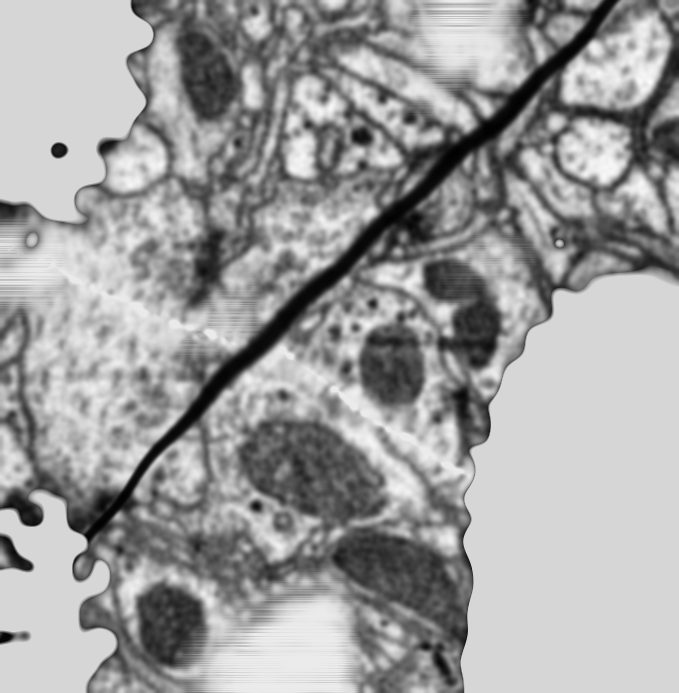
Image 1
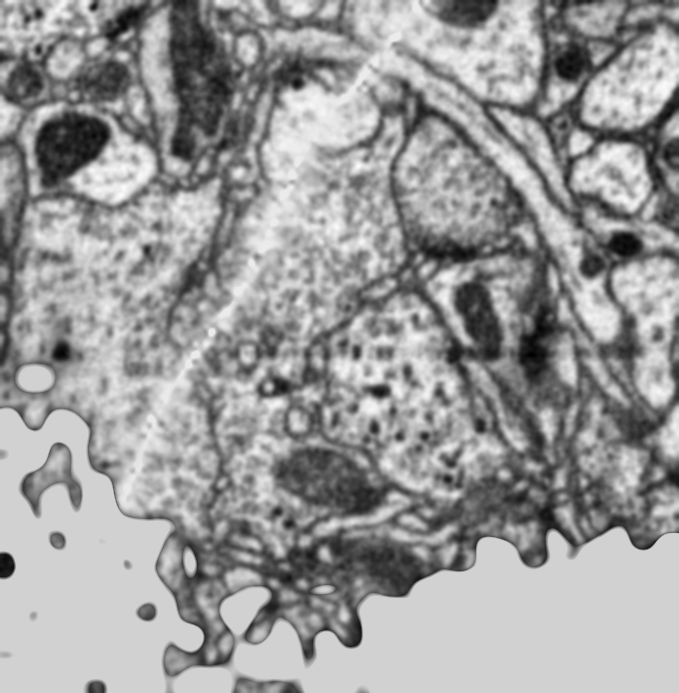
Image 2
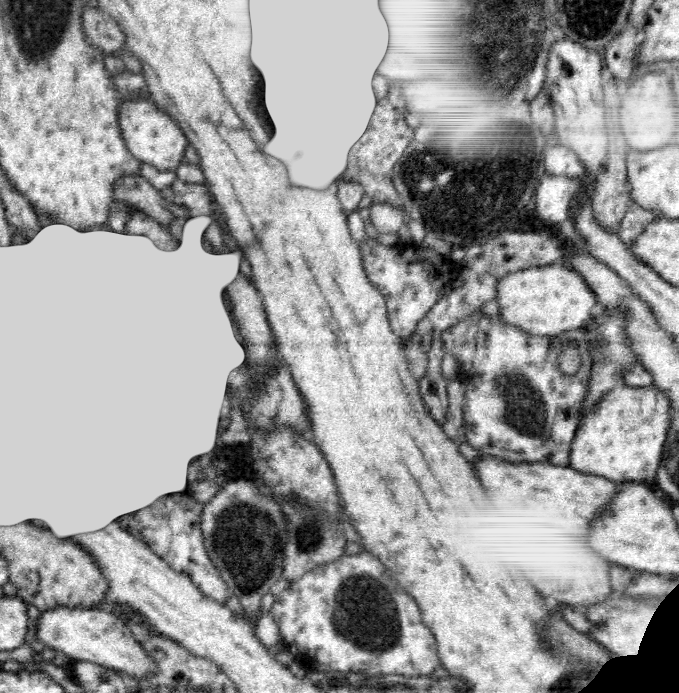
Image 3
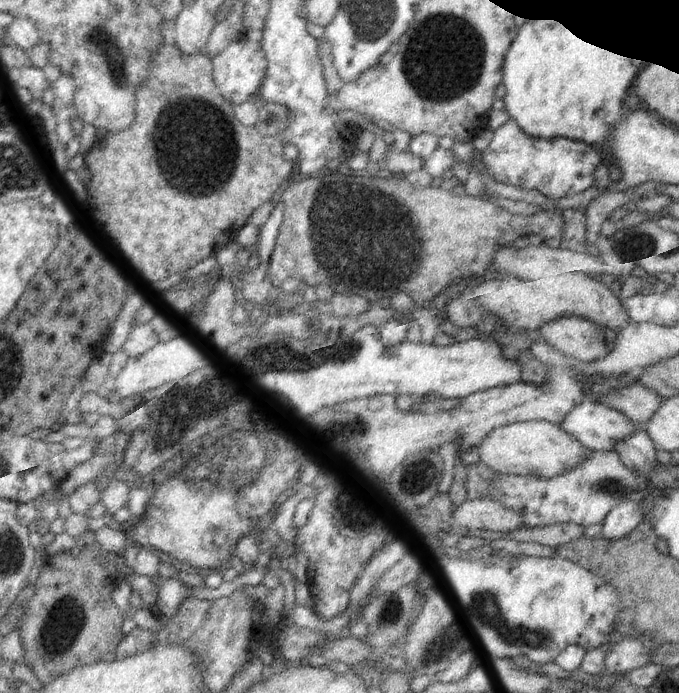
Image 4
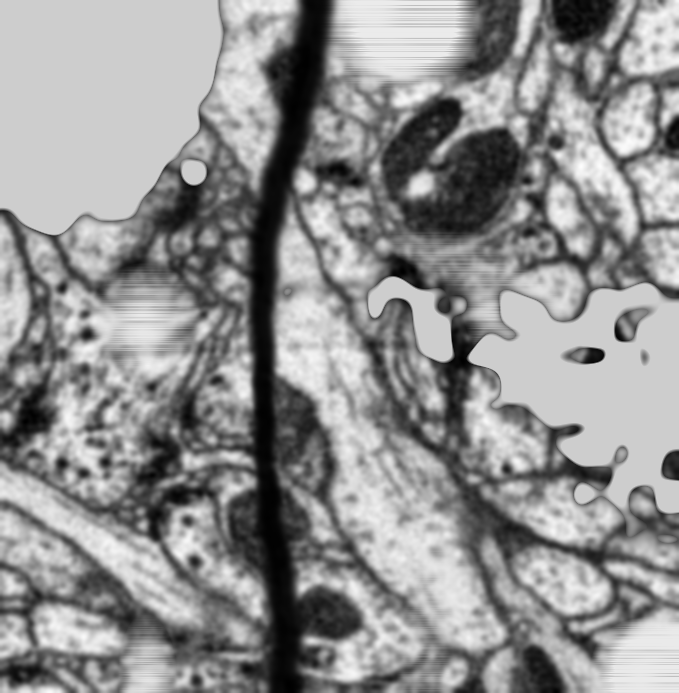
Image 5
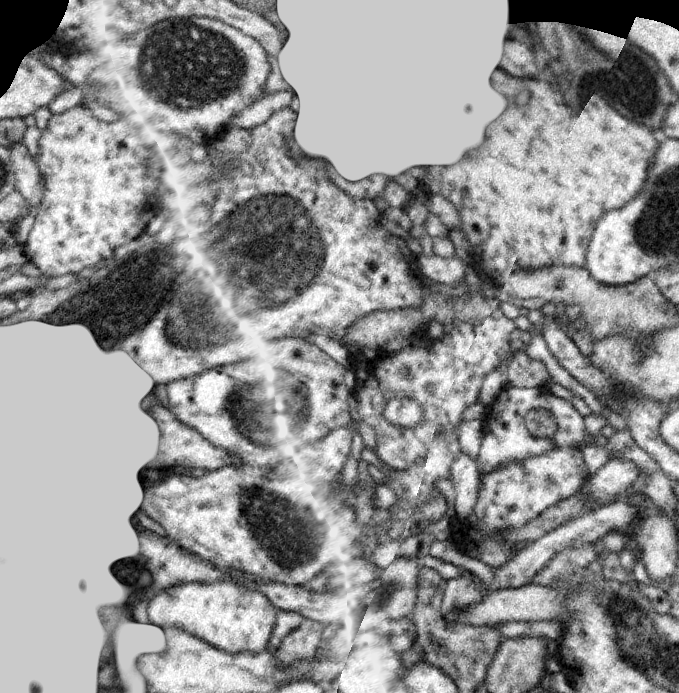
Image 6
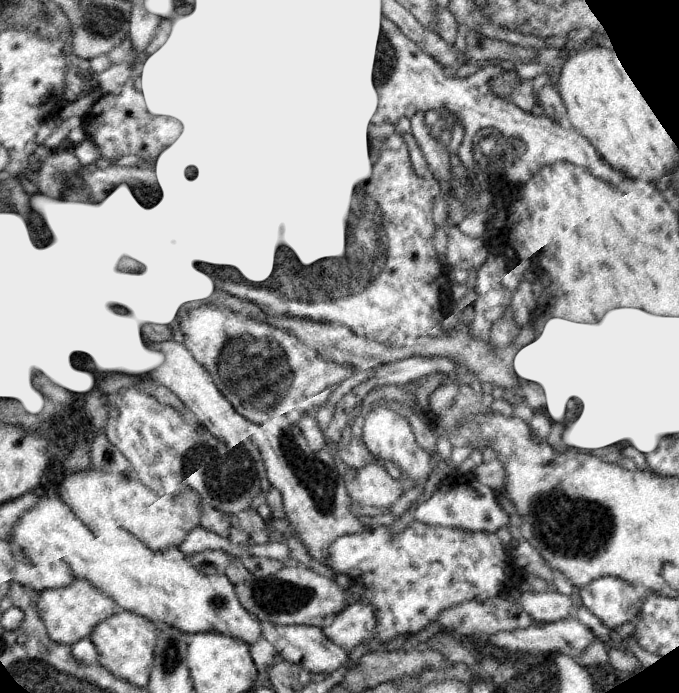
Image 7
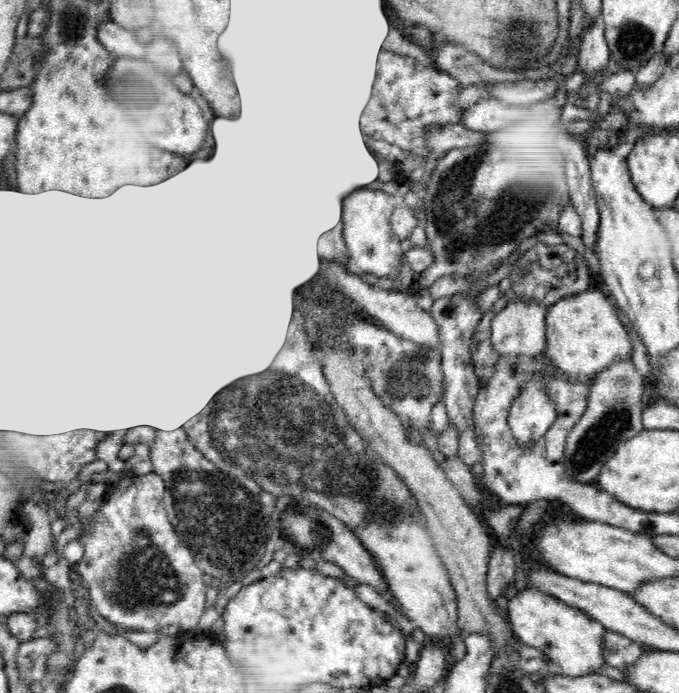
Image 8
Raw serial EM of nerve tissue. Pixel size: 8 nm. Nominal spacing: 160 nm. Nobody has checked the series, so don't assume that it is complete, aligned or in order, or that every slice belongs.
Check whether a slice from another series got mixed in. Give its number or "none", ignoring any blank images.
4

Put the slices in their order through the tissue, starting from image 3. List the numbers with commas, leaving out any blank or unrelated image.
3, 5, 8, 7, 6, 1, 2

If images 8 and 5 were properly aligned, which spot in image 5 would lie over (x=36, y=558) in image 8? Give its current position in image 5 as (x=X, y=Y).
(x=82, y=594)

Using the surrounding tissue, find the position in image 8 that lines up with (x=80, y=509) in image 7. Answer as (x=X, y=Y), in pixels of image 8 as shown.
(x=631, y=383)

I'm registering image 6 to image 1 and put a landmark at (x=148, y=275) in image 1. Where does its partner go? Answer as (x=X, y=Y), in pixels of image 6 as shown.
(x=500, y=222)

